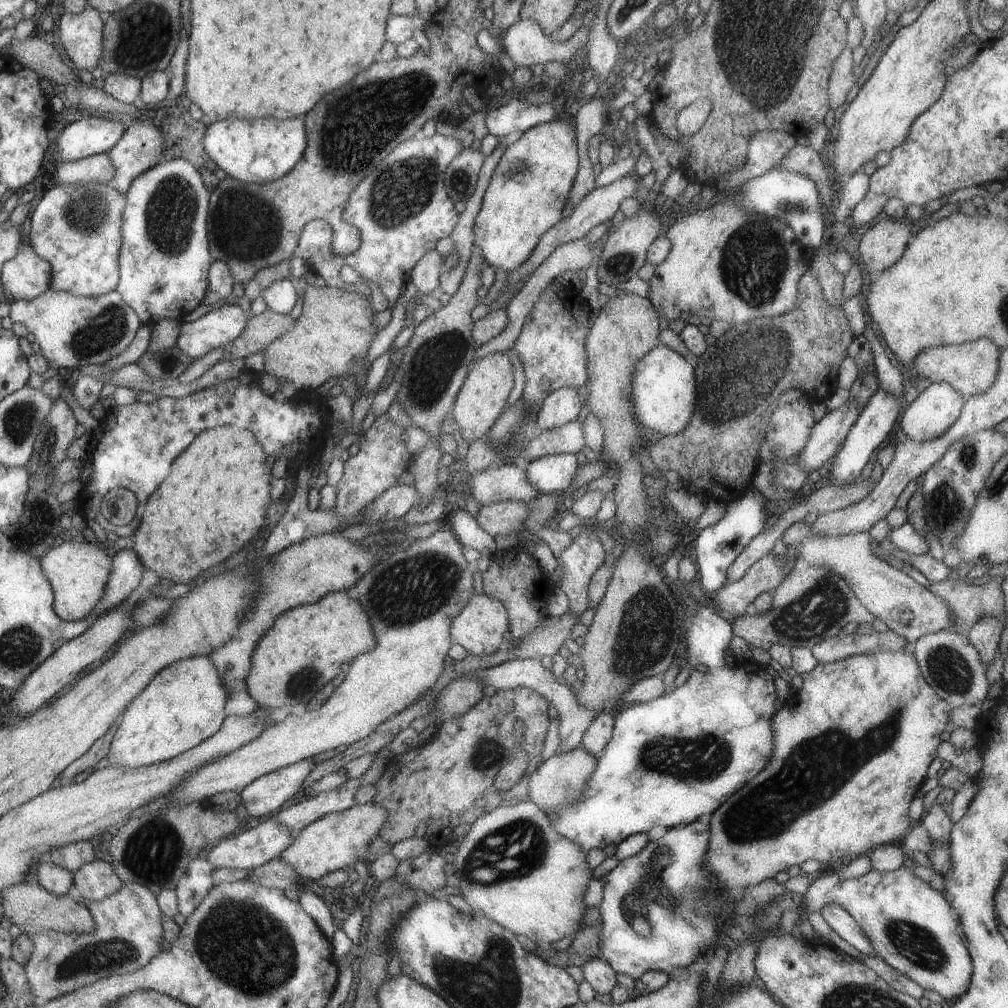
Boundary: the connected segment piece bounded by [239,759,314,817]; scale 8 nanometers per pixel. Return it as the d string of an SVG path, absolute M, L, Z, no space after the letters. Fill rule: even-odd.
M304 759L253 780L239 792L240 803L252 817L269 814L302 788L313 766L311 759Z

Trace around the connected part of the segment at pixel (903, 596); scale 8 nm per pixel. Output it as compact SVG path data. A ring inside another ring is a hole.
M795 520L780 537L786 547L798 550L802 565L823 565L833 569L851 588L858 602L875 618L887 625L889 631L907 641L917 641L928 633L947 629L954 616L943 599L935 597L928 588L923 588L901 572L894 565L879 560L876 552L869 548L870 536L867 531L840 536L817 537L810 532L810 526Z

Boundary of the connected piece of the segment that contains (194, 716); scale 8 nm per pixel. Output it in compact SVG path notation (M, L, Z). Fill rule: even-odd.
M207 656L169 664L131 700L119 718L104 762L132 768L161 763L204 742L221 727L228 700L226 685Z

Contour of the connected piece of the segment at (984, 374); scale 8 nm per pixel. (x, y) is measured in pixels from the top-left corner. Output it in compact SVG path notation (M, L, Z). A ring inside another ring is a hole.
M987 338L959 345L944 345L924 349L912 361L911 370L916 377L927 379L930 383L948 383L963 398L986 392L995 381L998 372L1000 349Z

